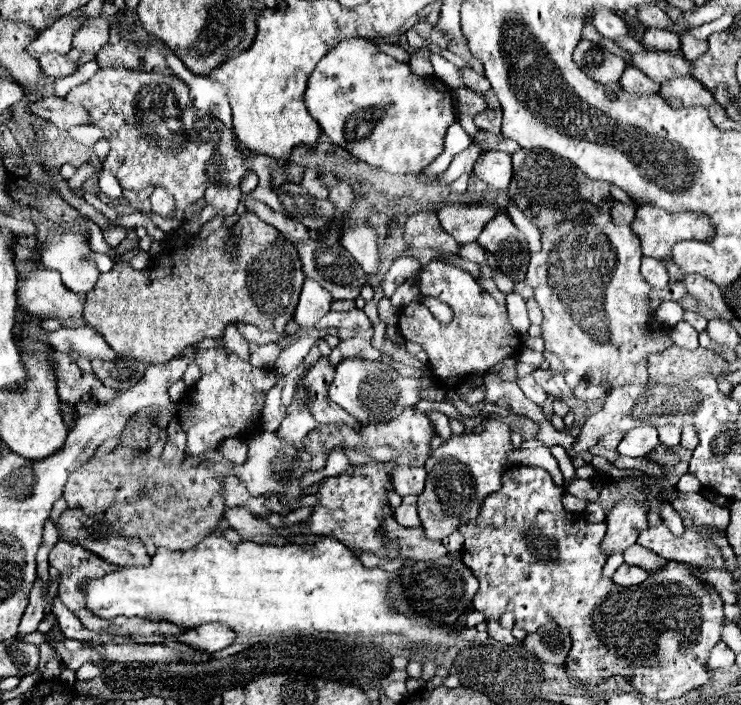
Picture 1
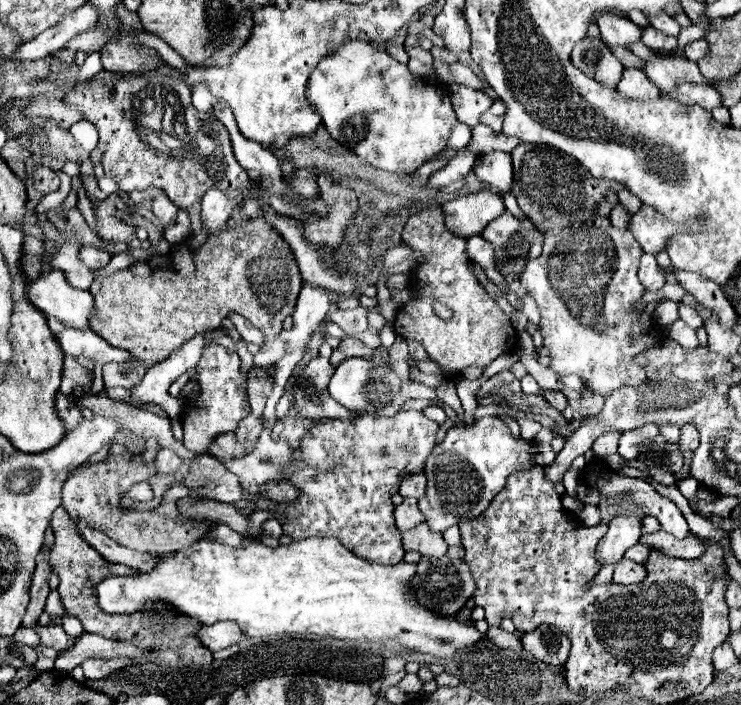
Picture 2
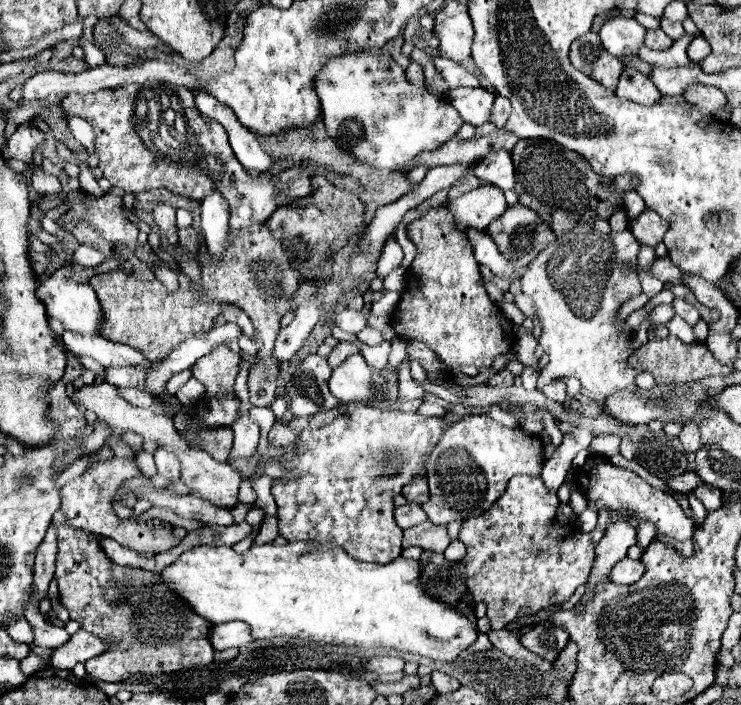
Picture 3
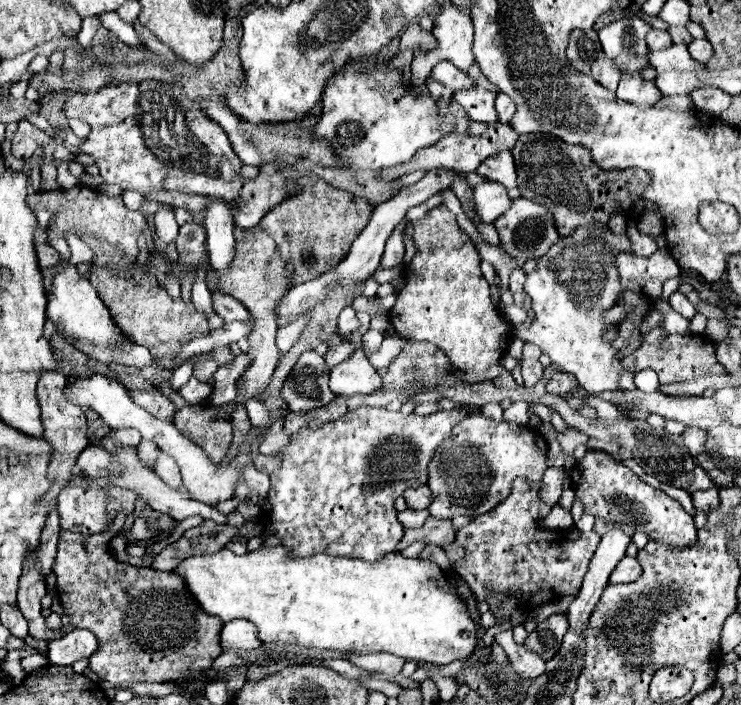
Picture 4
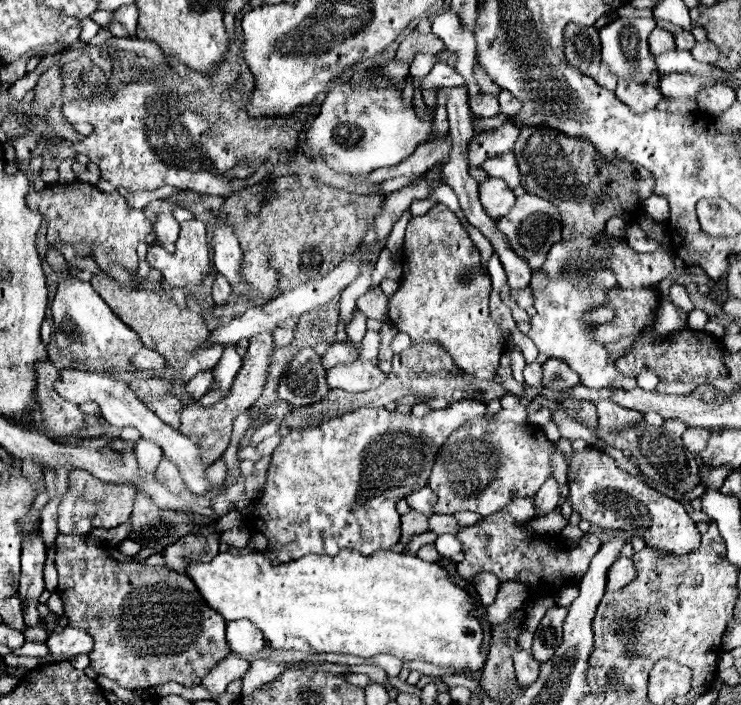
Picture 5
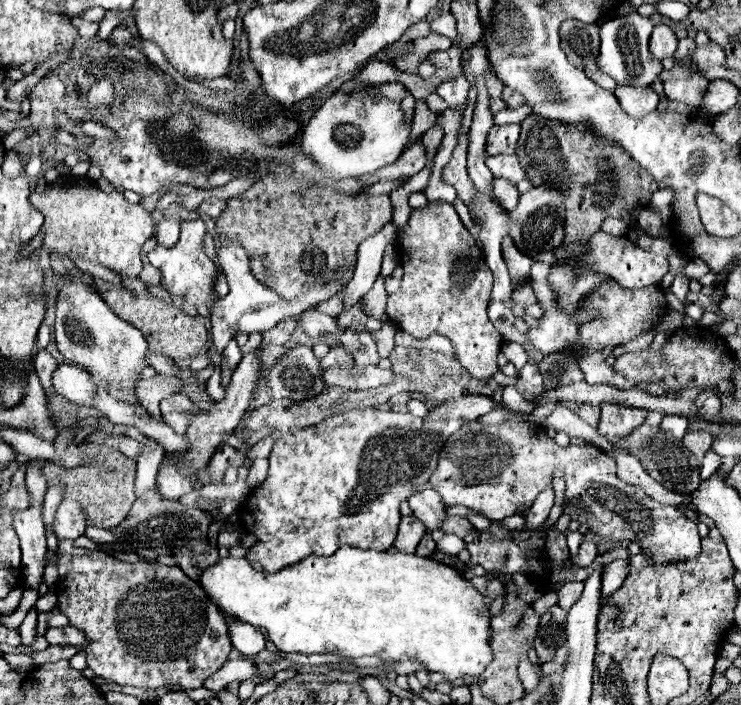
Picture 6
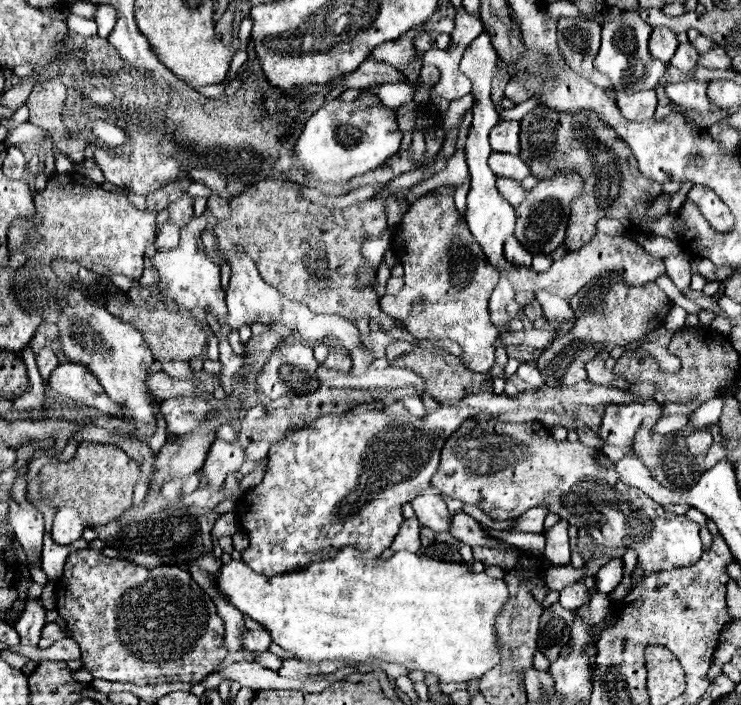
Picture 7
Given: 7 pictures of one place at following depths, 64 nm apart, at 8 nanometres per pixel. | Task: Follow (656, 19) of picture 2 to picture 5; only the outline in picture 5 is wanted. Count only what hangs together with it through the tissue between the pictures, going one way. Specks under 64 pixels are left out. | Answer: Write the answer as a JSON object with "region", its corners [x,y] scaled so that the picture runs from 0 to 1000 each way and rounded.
{"region":[[[915,43],[910,48],[910,57],[912,57],[915,71],[931,71],[937,65],[937,51],[928,43]]]}

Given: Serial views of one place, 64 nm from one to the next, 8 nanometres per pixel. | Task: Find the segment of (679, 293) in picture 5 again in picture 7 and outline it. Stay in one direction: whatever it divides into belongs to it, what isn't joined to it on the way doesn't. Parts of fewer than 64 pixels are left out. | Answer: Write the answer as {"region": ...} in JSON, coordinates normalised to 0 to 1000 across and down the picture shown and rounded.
{"region":[[[901,363],[896,366],[899,389],[907,394],[912,409],[923,414],[931,406],[931,372],[923,363]]]}

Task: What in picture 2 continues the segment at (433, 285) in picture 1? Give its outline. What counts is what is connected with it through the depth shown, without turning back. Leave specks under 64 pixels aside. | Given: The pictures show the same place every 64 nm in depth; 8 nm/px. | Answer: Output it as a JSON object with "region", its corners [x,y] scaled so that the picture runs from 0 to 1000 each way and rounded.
{"region":[[[591,292],[553,306],[545,321],[543,340],[553,352],[575,357],[575,369],[567,372],[559,386],[564,411],[561,423],[545,431],[534,448],[532,468],[537,477],[567,485],[580,511],[588,513],[602,533],[621,530],[634,519],[656,522],[672,505],[696,499],[699,471],[691,465],[688,451],[667,423],[640,394],[629,363],[629,340],[618,340],[602,326],[596,298]]]}

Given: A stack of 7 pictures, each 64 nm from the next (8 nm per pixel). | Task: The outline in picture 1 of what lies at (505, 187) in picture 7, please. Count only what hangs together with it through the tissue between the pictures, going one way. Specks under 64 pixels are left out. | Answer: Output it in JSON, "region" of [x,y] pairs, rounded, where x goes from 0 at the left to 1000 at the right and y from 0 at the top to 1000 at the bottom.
{"region":[[[659,287],[637,289],[637,292],[602,292],[591,301],[596,323],[621,346],[642,343],[650,323],[669,306],[669,292]]]}

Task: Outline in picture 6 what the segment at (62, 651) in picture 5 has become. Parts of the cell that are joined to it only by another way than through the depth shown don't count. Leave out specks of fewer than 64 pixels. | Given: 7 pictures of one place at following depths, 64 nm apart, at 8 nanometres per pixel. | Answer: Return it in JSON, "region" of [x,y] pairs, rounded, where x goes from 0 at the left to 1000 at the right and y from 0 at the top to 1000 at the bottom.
{"region":[[[97,888],[65,891],[62,908],[67,916],[100,916],[105,922],[113,922],[119,916],[113,896],[108,896],[105,891],[97,891]]]}

